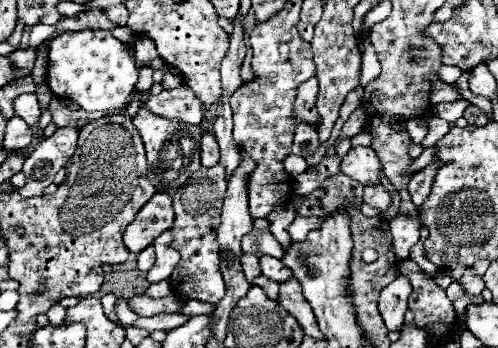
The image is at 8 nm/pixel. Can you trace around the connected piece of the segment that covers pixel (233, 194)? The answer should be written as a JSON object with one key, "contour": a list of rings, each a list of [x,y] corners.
{"contour":[[[243,157],[239,167],[233,171],[227,195],[223,199],[221,209],[221,225],[217,229],[217,241],[219,247],[223,247],[229,255],[241,259],[241,237],[253,231],[253,219],[249,215],[247,207],[247,175],[253,171],[255,161],[249,157]]]}

